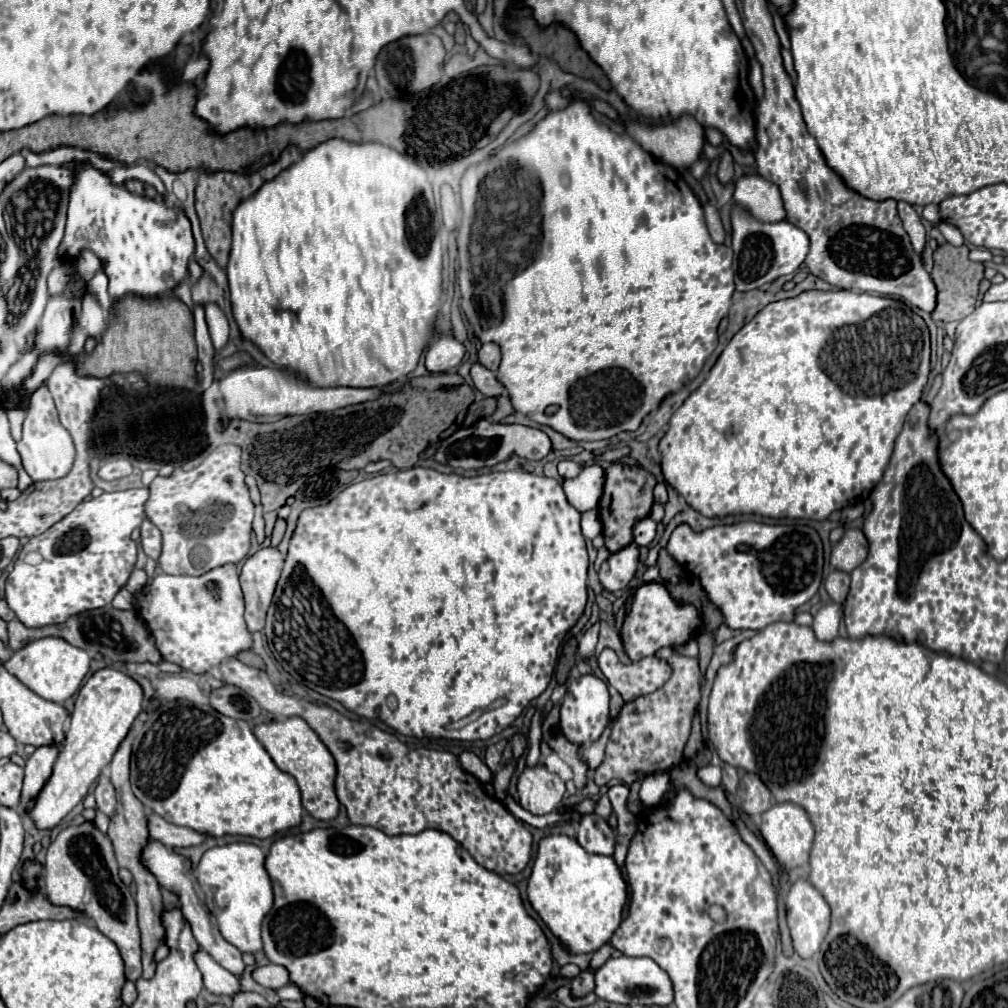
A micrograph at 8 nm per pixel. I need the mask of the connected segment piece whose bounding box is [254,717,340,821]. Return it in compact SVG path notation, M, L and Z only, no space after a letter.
M288 717L284 721L262 723L254 727L254 735L264 745L276 767L292 775L302 793L302 807L318 821L332 821L340 811L340 803L334 789L336 779L336 761L320 737L310 729L302 717Z

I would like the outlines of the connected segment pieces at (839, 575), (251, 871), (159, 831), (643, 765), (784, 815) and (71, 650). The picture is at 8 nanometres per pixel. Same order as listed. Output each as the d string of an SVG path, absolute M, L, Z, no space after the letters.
M832 571L828 577L826 577L826 583L824 583L828 595L832 597L832 601L836 603L844 603L846 599L846 593L850 589L850 575L846 571Z
M228 843L222 847L208 849L198 867L196 879L206 895L206 905L216 917L222 937L238 947L242 953L262 951L260 923L272 909L272 885L264 867L264 853L254 843Z
M148 815L148 831L152 839L162 841L166 847L192 847L192 845L200 845L206 835L198 833L194 829L186 829L186 827L178 827L172 825L168 821L164 821L158 815Z
M662 647L656 653L672 667L672 675L664 687L630 701L622 707L618 721L612 725L606 755L618 763L618 777L628 773L670 771L684 761L684 745L692 731L692 719L700 705L700 667L698 659L686 657L672 647Z
M774 803L764 815L760 823L760 833L770 847L772 855L776 857L778 865L784 869L794 869L802 867L808 863L810 857L810 847L814 841L814 827L806 815L806 811L794 803Z
M44 637L44 639L32 641L26 647L22 647L20 651L16 651L4 663L4 667L14 677L18 677L28 689L32 689L36 695L40 695L42 699L54 701L54 703L64 703L78 691L82 679L86 677L88 667L90 667L90 657L84 649L78 649L60 637Z

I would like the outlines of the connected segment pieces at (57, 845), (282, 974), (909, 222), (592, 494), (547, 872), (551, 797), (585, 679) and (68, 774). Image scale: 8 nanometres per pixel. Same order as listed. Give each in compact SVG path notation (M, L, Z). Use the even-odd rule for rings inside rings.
M84 821L82 825L66 827L50 843L46 853L44 891L54 905L68 905L86 913L96 923L96 927L116 943L126 963L126 979L136 981L142 977L136 901L130 895L130 889L118 877L118 863L110 839L94 825L94 821ZM88 885L90 901L86 899Z
M264 965L264 967L256 967L252 971L252 977L254 981L258 981L260 985L264 987L270 987L270 989L278 989L278 987L284 987L290 983L288 979L288 971L280 965Z
M900 201L900 203L898 203L898 215L900 215L902 223L904 223L906 233L908 233L908 235L910 235L910 239L912 239L914 249L916 249L918 253L922 253L924 243L926 243L926 229L924 229L924 225L922 225L920 217L916 215L914 207L912 207L910 203Z
M586 465L578 477L566 479L562 485L568 503L580 513L594 509L602 497L602 481L604 469L600 465Z
M548 835L538 843L528 879L528 899L532 909L570 953L592 953L608 943L618 929L628 889L612 857L586 853L572 837Z
M544 765L526 767L518 779L520 805L534 815L556 811L564 791L564 781L556 773L550 773Z
M580 675L570 679L570 689L566 685L566 695L560 705L560 729L564 737L574 745L584 745L588 741L596 741L608 725L608 703L610 693L606 681L596 675Z
M110 667L98 669L82 685L70 717L70 729L64 735L52 775L36 795L34 807L26 813L36 829L56 827L86 797L88 789L96 783L102 769L112 761L120 741L128 735L130 725L142 711L142 699L142 687L126 673Z

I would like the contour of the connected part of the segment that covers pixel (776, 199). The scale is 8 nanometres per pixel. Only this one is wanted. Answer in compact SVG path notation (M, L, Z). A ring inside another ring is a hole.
M744 175L736 181L734 201L754 213L758 221L784 221L786 209L782 205L780 189L760 175Z

